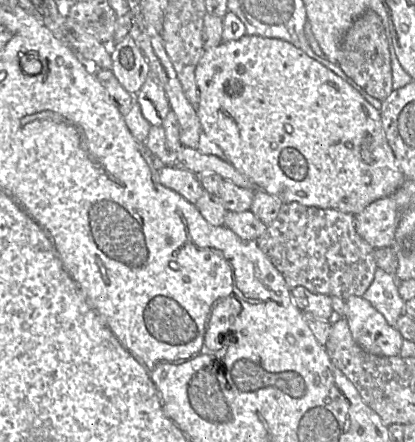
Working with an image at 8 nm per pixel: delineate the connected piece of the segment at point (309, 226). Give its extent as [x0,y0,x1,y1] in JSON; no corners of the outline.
[256,202,378,300]

